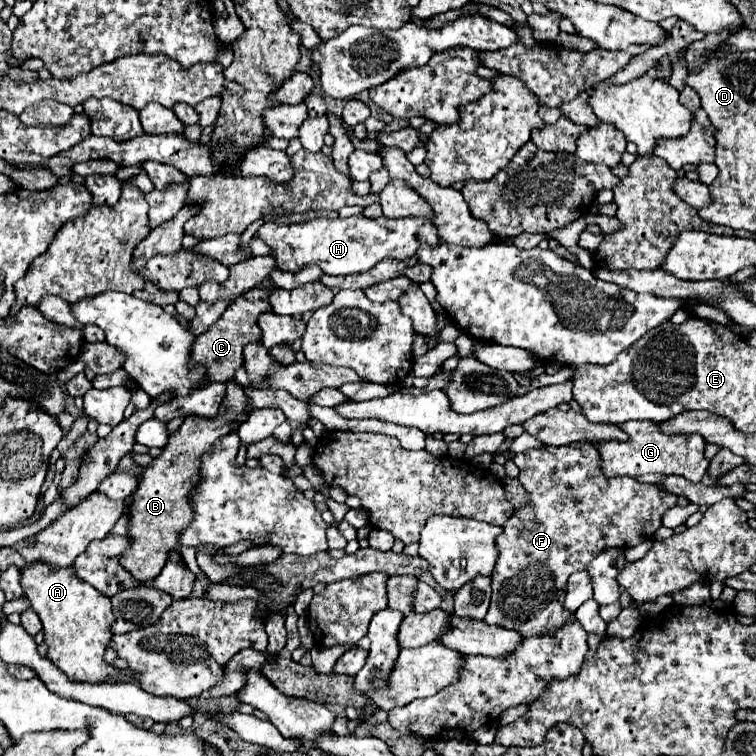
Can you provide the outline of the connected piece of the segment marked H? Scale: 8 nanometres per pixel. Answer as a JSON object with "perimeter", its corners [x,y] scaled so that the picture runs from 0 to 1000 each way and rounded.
{"perimeter":[[[470,284],[462,290],[414,290],[390,298],[351,295],[337,313],[343,313],[358,335],[366,332],[366,356],[393,361],[403,351],[422,351],[433,364],[483,361],[507,343],[538,343],[549,337],[557,324],[581,324],[575,298],[557,287],[485,290]]]}

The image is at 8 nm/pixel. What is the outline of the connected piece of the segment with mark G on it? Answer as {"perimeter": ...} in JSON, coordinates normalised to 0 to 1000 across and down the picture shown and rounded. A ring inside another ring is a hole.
{"perimeter":[[[829,557],[821,565],[832,575],[829,586],[800,583],[790,589],[798,610],[798,626],[803,626],[803,631],[848,631],[856,626],[882,626],[903,628],[911,636],[925,639],[935,626],[938,607],[933,604],[933,581],[927,575],[877,575],[861,557]]]}

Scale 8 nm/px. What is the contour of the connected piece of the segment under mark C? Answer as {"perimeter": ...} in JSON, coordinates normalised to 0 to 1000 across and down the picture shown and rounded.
{"perimeter":[[[337,380],[332,385],[324,385],[300,406],[300,411],[292,417],[290,425],[284,425],[271,440],[266,440],[258,448],[258,456],[253,464],[253,478],[274,485],[276,504],[300,507],[311,496],[311,491],[321,483],[321,459],[329,454],[345,451],[345,435],[340,430],[340,419],[345,414],[361,411],[358,401],[356,401],[356,390],[361,385],[364,385],[364,380]]]}

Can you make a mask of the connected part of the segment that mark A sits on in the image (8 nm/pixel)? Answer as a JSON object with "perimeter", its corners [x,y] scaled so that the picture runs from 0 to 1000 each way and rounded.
{"perimeter":[[[57,745],[41,747],[36,753],[28,755],[28,774],[33,782],[33,790],[38,790],[44,808],[52,813],[54,824],[57,824],[57,837],[60,837],[60,853],[62,853],[62,869],[67,872],[67,877],[73,882],[78,882],[94,901],[112,901],[112,903],[147,903],[149,896],[168,896],[171,903],[181,903],[181,896],[173,885],[155,885],[147,877],[142,877],[136,872],[149,837],[147,837],[147,827],[152,824],[149,808],[147,808],[147,795],[144,790],[134,787],[131,782],[126,782],[118,771],[110,771],[107,766],[99,763],[97,753],[65,753]]]}

